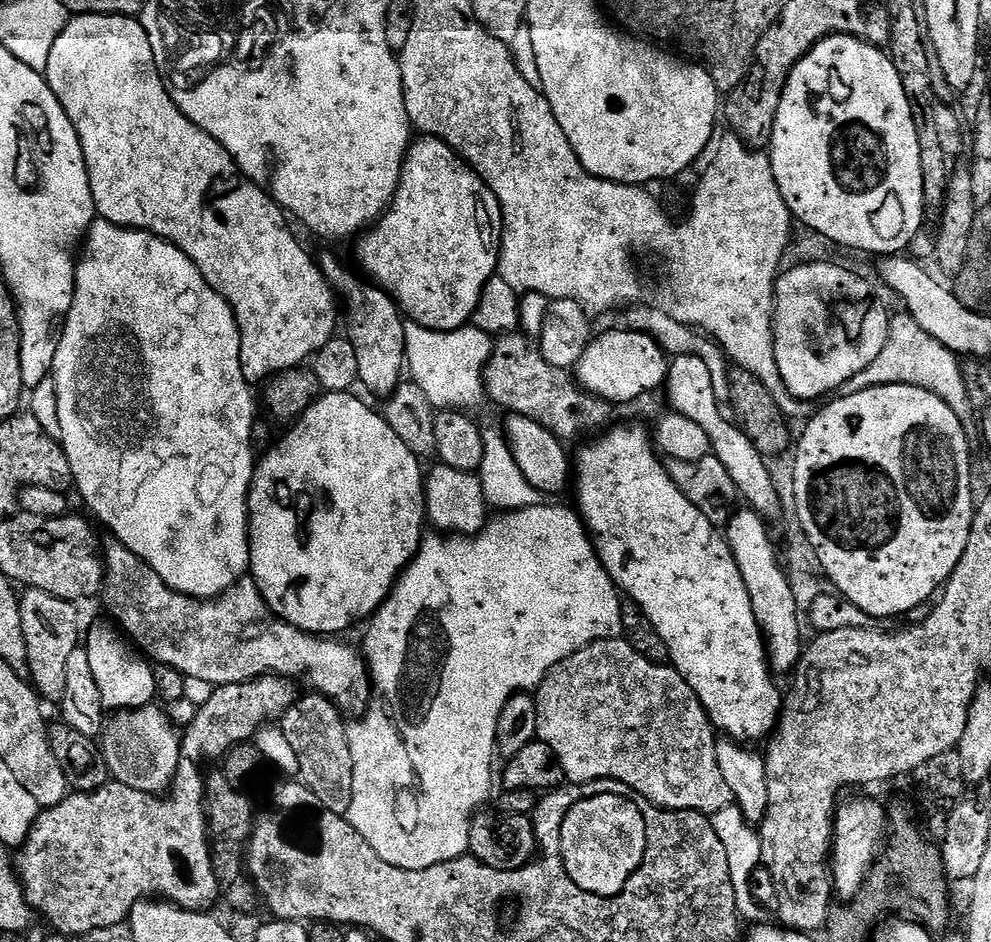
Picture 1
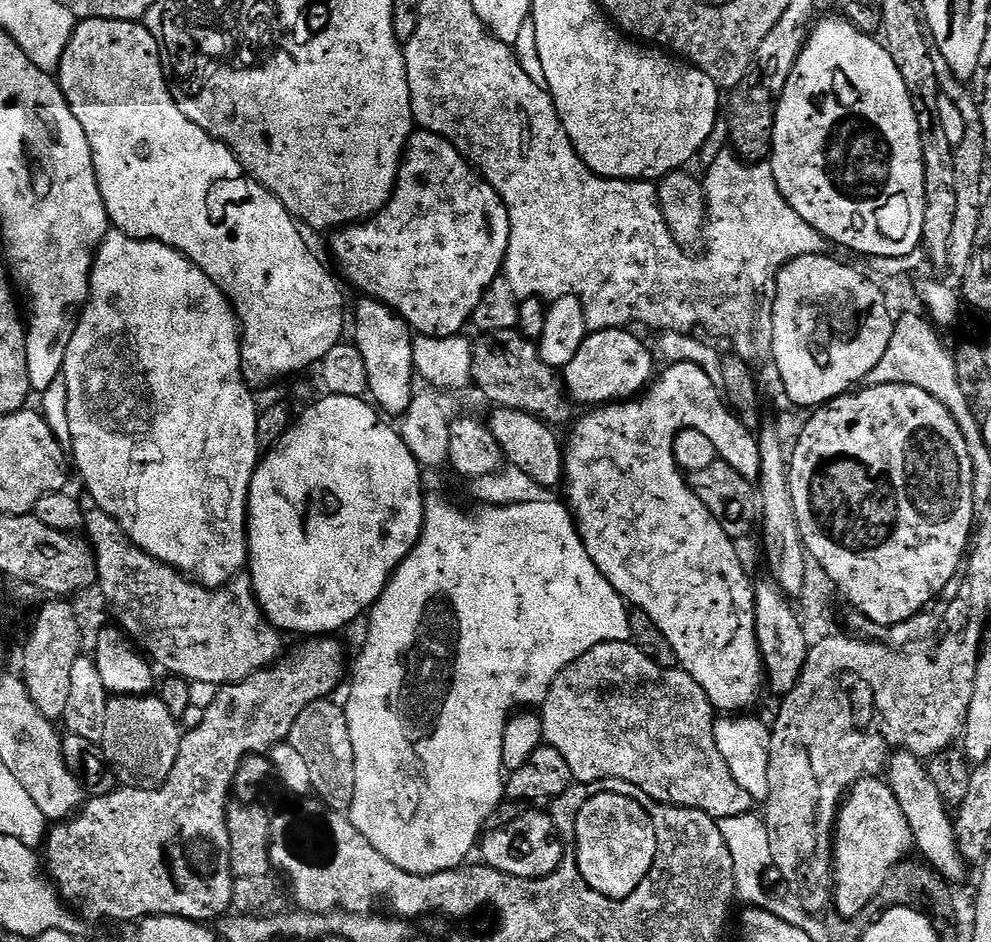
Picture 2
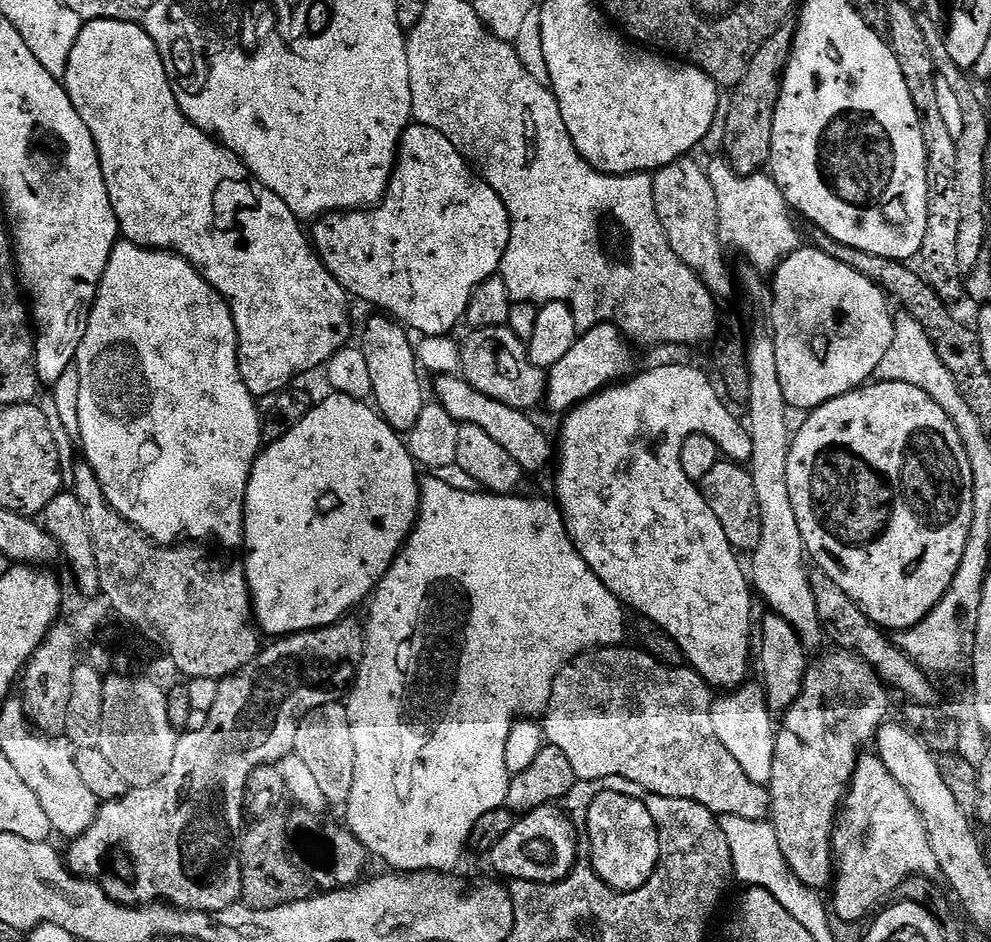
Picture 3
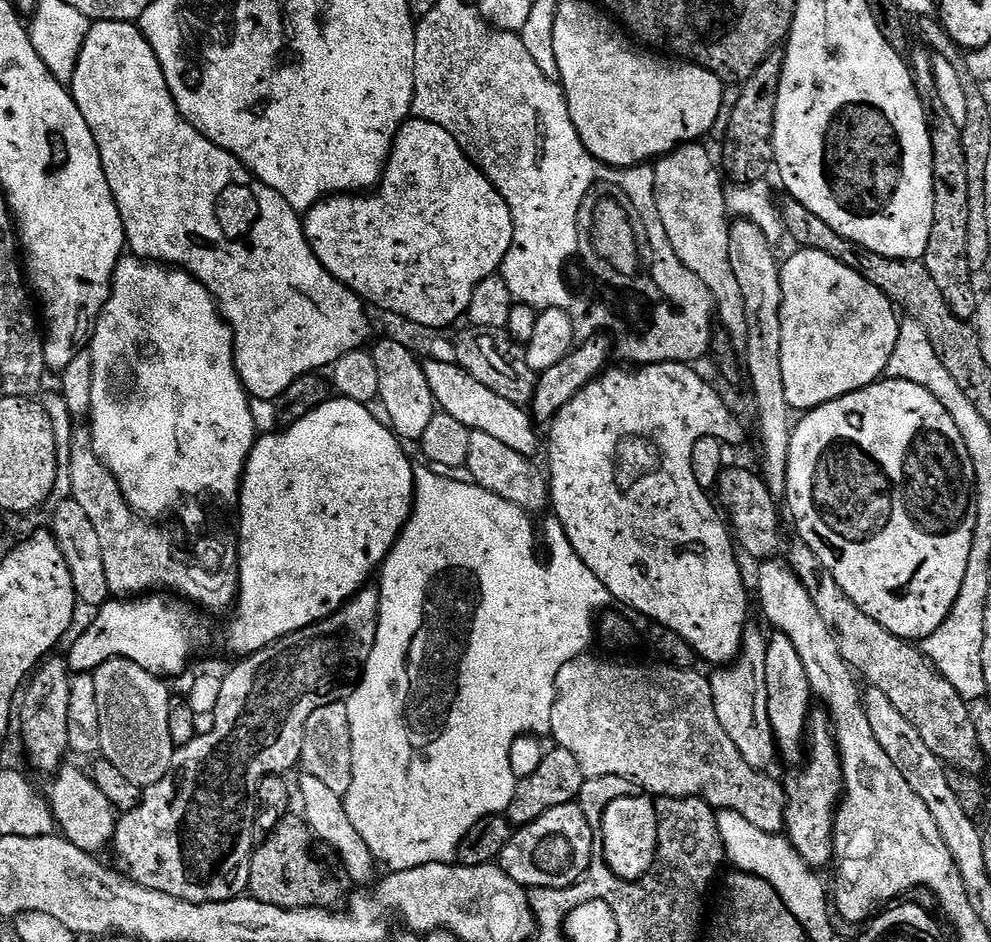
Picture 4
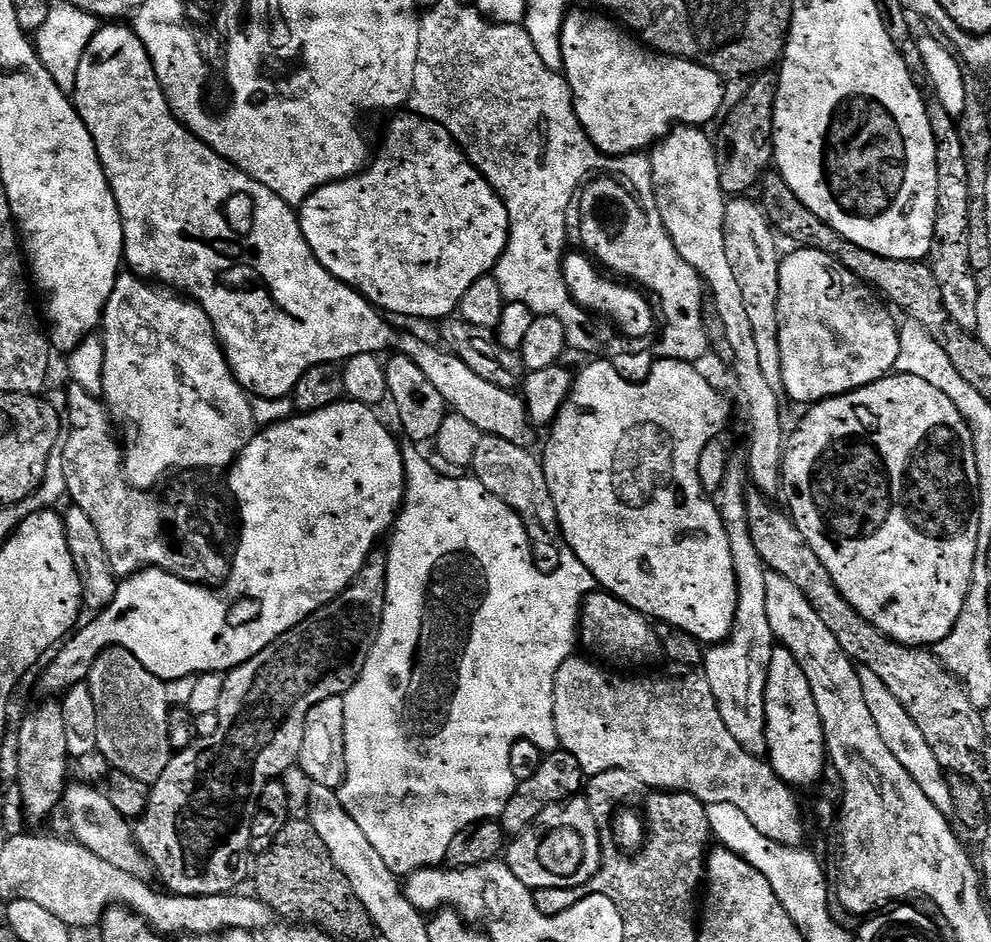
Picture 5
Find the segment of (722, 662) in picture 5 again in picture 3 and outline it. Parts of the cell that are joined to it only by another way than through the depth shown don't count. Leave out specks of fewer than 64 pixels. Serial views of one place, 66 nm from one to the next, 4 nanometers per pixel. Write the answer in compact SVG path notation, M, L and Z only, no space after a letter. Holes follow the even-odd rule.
M745 682L739 688L733 688L717 695L712 701L710 719L714 721L714 734L731 756L742 766L742 774L750 782L767 786L770 782L770 770L774 768L774 746L776 745L777 721L768 708L768 700L759 683Z

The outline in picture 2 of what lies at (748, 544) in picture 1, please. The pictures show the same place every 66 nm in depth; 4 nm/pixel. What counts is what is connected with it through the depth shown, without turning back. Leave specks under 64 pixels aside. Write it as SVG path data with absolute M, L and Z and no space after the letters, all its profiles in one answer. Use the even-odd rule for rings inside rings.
M774 582L768 584L757 583L754 591L756 594L756 637L760 647L760 658L764 661L763 675L766 677L766 684L777 692L777 697L783 698L800 680L800 672L808 657L809 646L806 644L805 635L800 625L800 617L797 609L790 605L789 597L781 592Z

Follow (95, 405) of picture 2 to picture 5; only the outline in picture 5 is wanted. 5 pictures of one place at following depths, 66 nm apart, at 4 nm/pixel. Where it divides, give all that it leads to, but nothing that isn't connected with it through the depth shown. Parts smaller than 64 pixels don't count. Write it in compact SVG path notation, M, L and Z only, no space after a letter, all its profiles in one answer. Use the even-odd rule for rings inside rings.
M121 274L116 280L114 294L110 294L110 302L106 302L103 332L102 399L113 425L122 433L124 476L132 487L155 489L171 472L231 469L245 446L248 427L252 428L254 424L250 400L232 377L228 360L212 331L212 323L195 300L185 298L167 286Z

